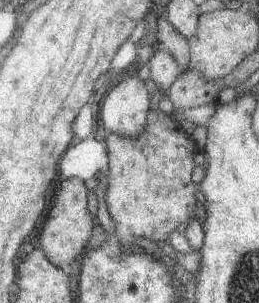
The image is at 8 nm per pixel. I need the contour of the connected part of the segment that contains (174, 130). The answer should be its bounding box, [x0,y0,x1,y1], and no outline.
[105,108,200,249]

